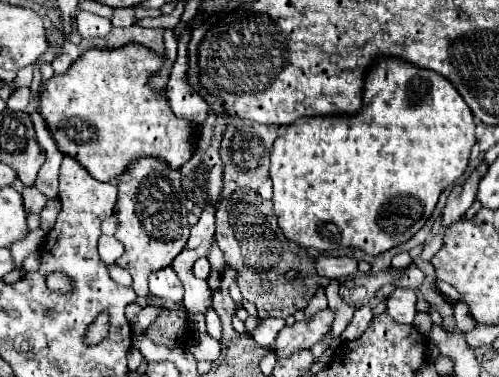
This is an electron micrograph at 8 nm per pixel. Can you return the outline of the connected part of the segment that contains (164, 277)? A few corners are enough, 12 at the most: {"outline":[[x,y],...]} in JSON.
{"outline":[[165,267],[149,275],[149,293],[181,301],[183,285]]}

